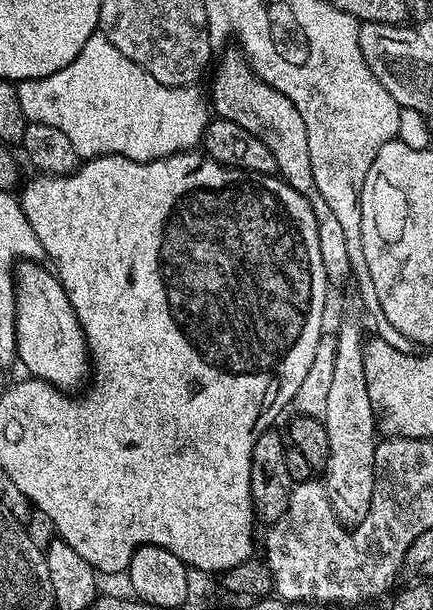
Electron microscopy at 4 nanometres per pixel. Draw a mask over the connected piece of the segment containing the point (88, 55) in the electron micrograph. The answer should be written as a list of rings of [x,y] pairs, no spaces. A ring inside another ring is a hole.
[[[102,34],[92,36],[82,46],[78,58],[70,62],[70,66],[62,66],[54,74],[46,78],[34,78],[21,80],[16,84],[16,93],[18,94],[19,105],[22,106],[23,114],[27,121],[46,126],[53,126],[54,130],[62,130],[66,138],[70,138],[70,143],[74,145],[74,150],[78,150],[81,158],[91,158],[94,156],[125,156],[131,160],[160,160],[163,156],[172,156],[175,152],[187,152],[195,149],[202,140],[202,123],[200,124],[200,92],[199,87],[189,86],[186,88],[165,88],[163,84],[158,83],[153,76],[146,74],[142,66],[130,62],[118,46],[114,46]]]

